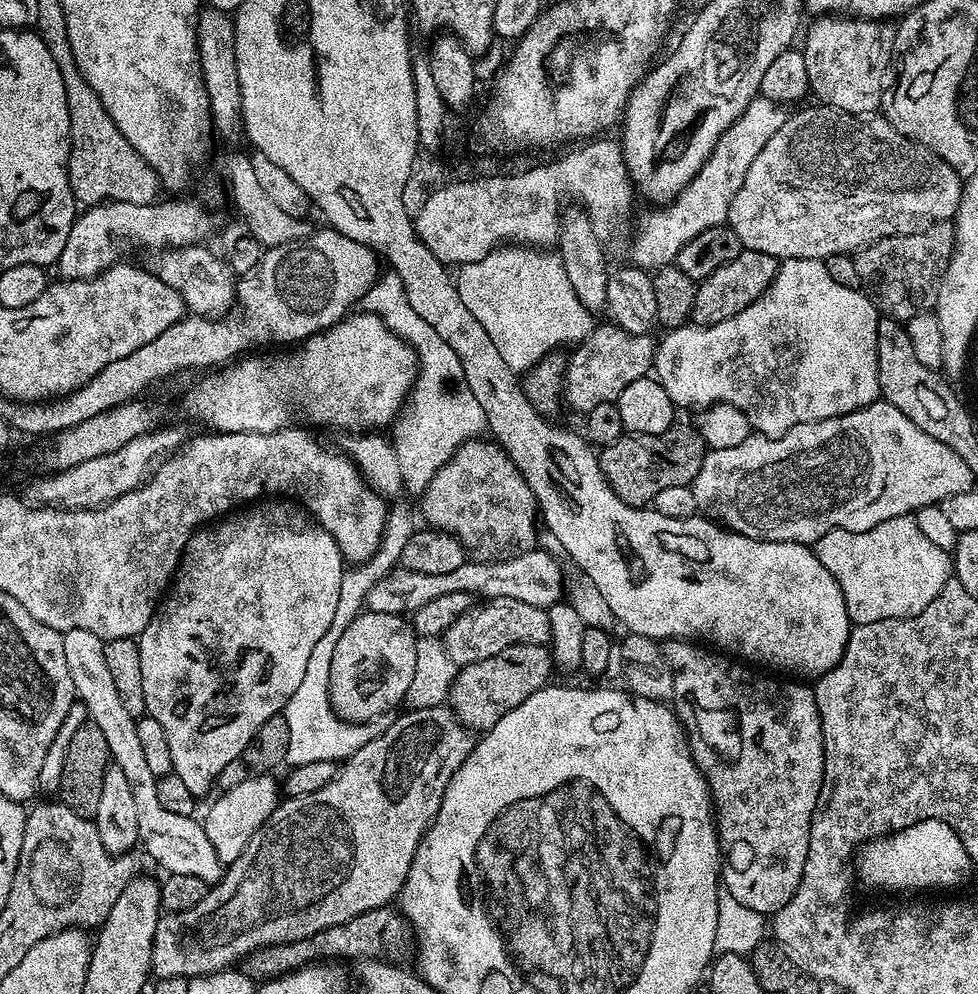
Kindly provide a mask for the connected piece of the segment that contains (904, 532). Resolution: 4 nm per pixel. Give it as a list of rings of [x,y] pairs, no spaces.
[[[899,516],[890,518],[886,522],[878,522],[870,530],[851,532],[850,530],[830,530],[830,534],[822,534],[822,538],[814,545],[816,556],[834,574],[838,586],[844,592],[844,601],[848,616],[853,625],[866,622],[882,622],[886,618],[910,618],[922,614],[934,598],[938,598],[940,587],[949,579],[953,571],[952,557],[943,552],[934,542],[918,530],[915,519],[912,516]]]

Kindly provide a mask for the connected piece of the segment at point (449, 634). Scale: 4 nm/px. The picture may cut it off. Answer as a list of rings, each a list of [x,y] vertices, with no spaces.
[[[498,598],[477,603],[463,612],[445,630],[442,641],[446,654],[458,666],[463,666],[494,658],[494,654],[502,654],[511,644],[551,645],[552,627],[545,609],[530,606],[530,602],[518,602],[518,598]]]

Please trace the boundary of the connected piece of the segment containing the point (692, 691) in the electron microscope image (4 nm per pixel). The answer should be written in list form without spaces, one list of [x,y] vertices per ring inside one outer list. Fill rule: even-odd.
[[[665,640],[662,644],[662,651],[673,674],[671,707],[676,713],[676,717],[680,720],[684,733],[688,736],[688,745],[692,751],[694,762],[698,766],[698,770],[706,778],[708,789],[712,791],[716,835],[720,838],[720,850],[723,860],[723,887],[738,902],[750,907],[751,910],[756,910],[763,914],[775,914],[778,910],[782,910],[782,906],[786,906],[786,902],[790,902],[790,898],[798,890],[798,886],[802,882],[802,870],[806,866],[806,850],[810,846],[812,815],[816,812],[816,804],[820,800],[820,787],[824,781],[824,739],[822,738],[822,726],[820,725],[815,691],[809,685],[807,688],[804,685],[807,683],[804,682],[793,682],[788,678],[767,680],[764,676],[755,676],[752,673],[755,671],[751,667],[745,666],[740,662],[733,662],[727,655],[721,654],[716,650],[709,650],[696,642]]]

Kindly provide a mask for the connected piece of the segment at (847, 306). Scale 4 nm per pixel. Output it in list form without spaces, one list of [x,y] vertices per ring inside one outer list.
[[[810,258],[786,260],[777,267],[774,282],[770,282],[768,289],[757,300],[750,302],[750,306],[746,306],[746,310],[734,314],[734,318],[726,318],[726,322],[707,326],[689,323],[682,328],[671,329],[665,335],[668,337],[657,343],[654,376],[666,390],[666,394],[670,394],[677,409],[698,408],[698,410],[704,410],[711,405],[729,404],[744,412],[751,427],[759,435],[778,437],[799,424],[845,416],[856,408],[870,406],[878,399],[880,396],[880,387],[878,386],[878,322],[881,318],[881,314],[871,304],[870,298],[865,296],[860,288],[841,286],[839,282],[834,282],[834,278],[830,278],[830,270],[826,270],[822,260],[811,260]]]

